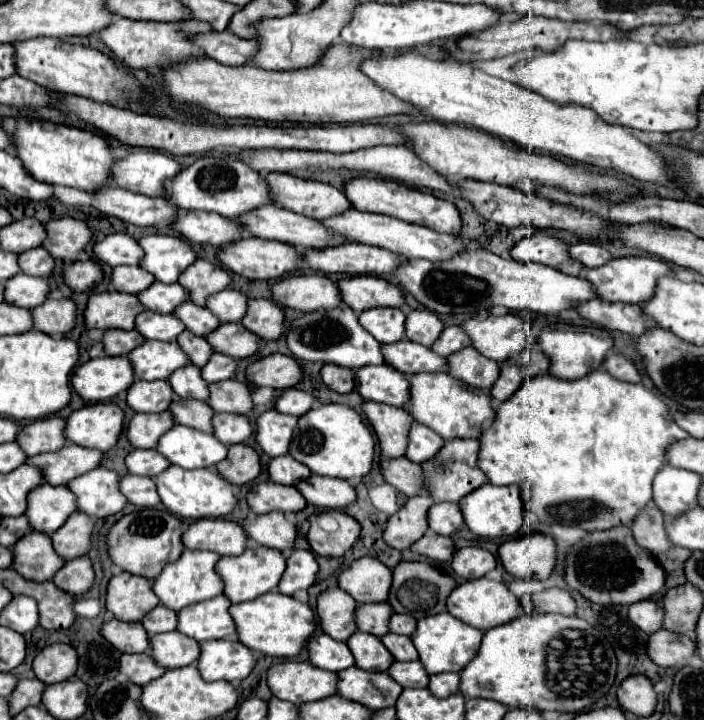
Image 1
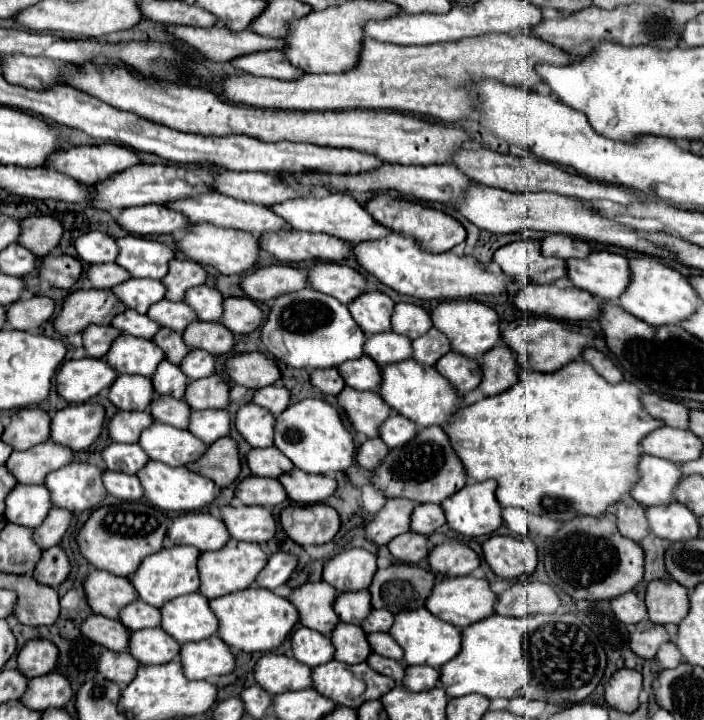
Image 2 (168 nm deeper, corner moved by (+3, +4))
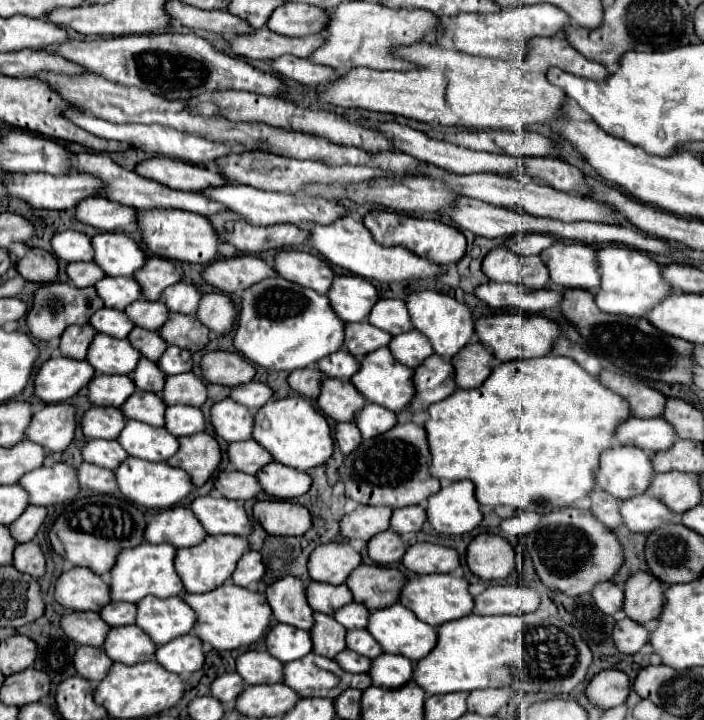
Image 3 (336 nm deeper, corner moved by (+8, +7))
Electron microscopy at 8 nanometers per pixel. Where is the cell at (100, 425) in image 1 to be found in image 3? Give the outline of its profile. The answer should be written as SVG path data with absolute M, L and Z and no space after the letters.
M50 403L32 415L24 435L50 453L62 453L74 439L74 427L74 407L68 403Z

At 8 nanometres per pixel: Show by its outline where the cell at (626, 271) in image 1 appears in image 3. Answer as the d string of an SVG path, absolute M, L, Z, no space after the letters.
M562 243L550 245L540 253L540 259L550 269L550 279L560 287L580 287L596 291L600 275L596 267L594 247L584 243Z

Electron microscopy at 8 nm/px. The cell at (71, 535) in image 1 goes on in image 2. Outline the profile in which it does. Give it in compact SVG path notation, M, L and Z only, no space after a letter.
M51 508L45 522L39 528L35 528L33 538L43 550L53 548L53 546L61 544L69 526L71 526L71 512L63 510L63 508Z

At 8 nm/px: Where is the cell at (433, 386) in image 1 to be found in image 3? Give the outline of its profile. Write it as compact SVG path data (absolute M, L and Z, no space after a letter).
M380 347L360 359L360 369L356 371L356 377L350 377L352 385L366 397L366 401L382 405L394 413L404 411L404 407L414 397L414 385L412 385L412 369L400 365L388 347Z

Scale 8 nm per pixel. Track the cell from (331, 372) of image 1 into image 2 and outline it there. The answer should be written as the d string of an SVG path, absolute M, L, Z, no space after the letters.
M317 368L311 372L311 384L323 394L339 394L345 388L345 382L337 368Z

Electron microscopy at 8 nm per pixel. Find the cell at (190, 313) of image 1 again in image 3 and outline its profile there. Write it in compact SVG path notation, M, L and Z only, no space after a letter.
M140 299L140 301L134 301L132 305L128 305L128 309L124 311L128 315L128 319L136 325L136 327L144 327L148 331L158 331L160 325L166 323L168 319L168 309L164 303L160 301L146 301L146 299Z

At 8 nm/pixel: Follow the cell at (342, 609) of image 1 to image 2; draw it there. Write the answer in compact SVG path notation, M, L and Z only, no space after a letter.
M321 580L295 588L289 600L297 606L301 616L299 622L303 626L317 630L325 636L331 636L333 626L339 624L339 616L333 612L333 604L337 596L339 592Z

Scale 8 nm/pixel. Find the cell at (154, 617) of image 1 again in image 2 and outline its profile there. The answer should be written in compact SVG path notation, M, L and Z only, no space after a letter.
M135 600L121 610L119 620L133 632L141 628L157 628L161 624L161 612L143 600Z

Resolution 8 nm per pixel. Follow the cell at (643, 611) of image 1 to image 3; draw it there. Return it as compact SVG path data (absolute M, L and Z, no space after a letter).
M602 581L600 585L596 585L596 589L592 589L592 599L598 609L612 615L622 609L624 593L614 581Z

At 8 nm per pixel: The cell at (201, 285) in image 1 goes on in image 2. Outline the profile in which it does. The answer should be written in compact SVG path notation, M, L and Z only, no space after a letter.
M173 260L169 262L169 272L163 278L167 286L167 300L185 300L185 292L193 286L201 286L207 282L207 272L201 264L193 260Z

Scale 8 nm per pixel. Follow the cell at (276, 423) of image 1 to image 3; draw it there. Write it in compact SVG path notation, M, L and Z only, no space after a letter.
M222 399L210 407L210 423L214 433L224 441L244 441L252 437L254 415L230 399Z

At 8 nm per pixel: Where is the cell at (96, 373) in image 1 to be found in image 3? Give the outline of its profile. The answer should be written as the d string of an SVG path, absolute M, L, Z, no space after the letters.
M54 357L40 365L34 377L34 393L44 403L60 403L90 383L94 369L88 361Z

